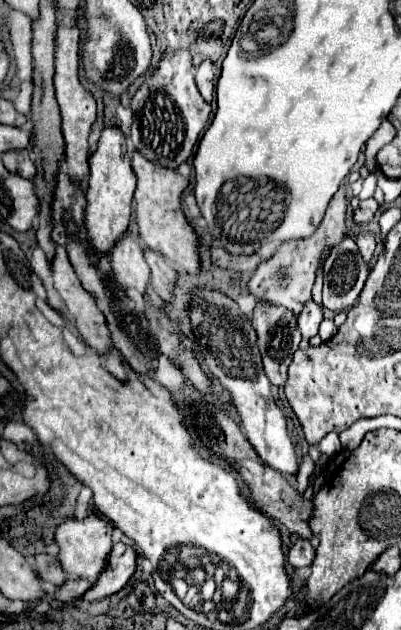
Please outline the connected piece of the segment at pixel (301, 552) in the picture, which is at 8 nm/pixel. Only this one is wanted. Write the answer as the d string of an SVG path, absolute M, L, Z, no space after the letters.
M296 540L296 544L290 546L288 550L288 564L292 568L302 568L302 566L310 566L314 560L316 552L312 548L312 544L308 540Z

